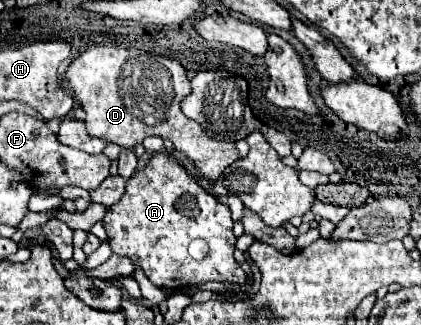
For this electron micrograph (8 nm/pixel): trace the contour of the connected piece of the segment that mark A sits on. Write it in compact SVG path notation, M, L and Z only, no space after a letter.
M164 152L154 154L150 164L128 180L122 200L108 208L102 224L108 232L108 244L112 248L112 254L130 258L130 262L134 266L140 266L146 278L158 288L166 288L170 292L184 292L190 286L212 280L232 284L246 282L244 270L232 256L236 236L232 234L230 208L220 204L212 194L208 194L192 176L188 176L188 172L178 160Z

